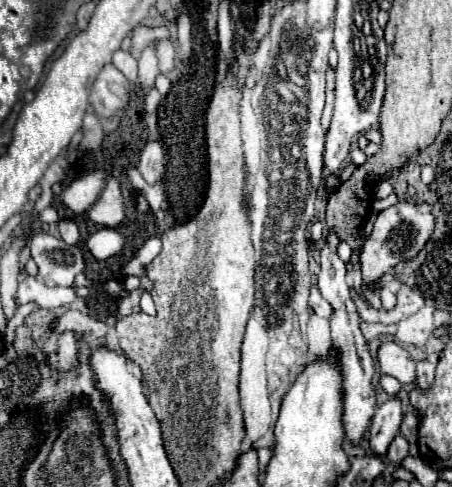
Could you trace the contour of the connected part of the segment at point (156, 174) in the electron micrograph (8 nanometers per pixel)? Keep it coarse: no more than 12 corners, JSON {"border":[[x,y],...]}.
{"border":[[149,140],[141,150],[141,176],[157,184],[165,176],[165,146]]}

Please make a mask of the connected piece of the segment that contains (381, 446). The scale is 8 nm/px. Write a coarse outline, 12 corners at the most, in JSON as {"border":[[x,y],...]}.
{"border":[[393,396],[377,406],[369,446],[387,454],[403,420],[401,400]]}

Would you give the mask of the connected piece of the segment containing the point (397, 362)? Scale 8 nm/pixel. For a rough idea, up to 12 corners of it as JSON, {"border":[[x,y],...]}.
{"border":[[391,340],[379,346],[381,374],[415,382],[415,360]]}

